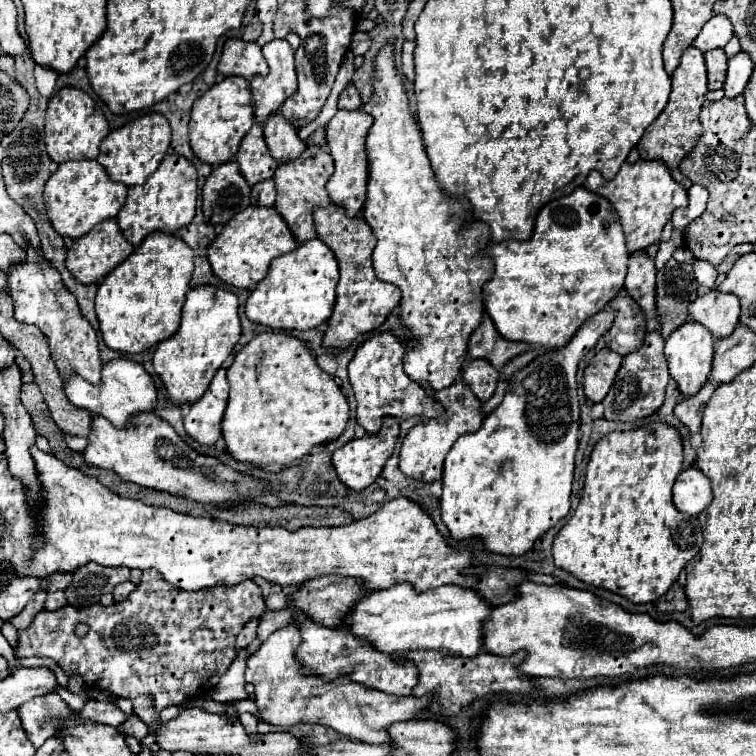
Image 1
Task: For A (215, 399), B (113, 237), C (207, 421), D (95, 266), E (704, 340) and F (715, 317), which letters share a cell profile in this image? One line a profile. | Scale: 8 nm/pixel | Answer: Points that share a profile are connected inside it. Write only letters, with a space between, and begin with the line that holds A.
A C
B D
E
F

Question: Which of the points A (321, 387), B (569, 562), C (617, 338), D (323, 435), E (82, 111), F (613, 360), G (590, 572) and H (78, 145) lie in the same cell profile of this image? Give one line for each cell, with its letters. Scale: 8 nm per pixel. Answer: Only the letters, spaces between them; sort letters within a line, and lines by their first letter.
A D
B G
C
E H
F

